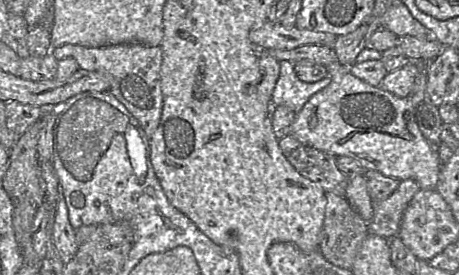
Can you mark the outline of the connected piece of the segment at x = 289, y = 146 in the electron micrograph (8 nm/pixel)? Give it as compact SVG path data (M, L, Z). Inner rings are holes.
M292 134L279 139L279 147L302 176L319 185L325 193L344 197L349 177L338 169L336 156L305 145Z

